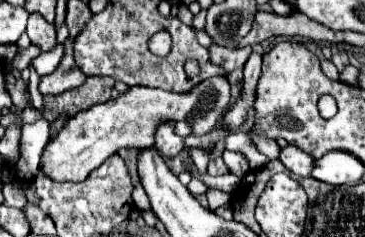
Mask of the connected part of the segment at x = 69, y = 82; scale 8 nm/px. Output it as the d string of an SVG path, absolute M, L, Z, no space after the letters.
M65 49L63 59L59 67L55 69L55 73L41 77L39 93L41 95L61 95L69 89L79 87L83 81L85 81L85 75L81 73L81 69L77 69L73 61L73 49Z

